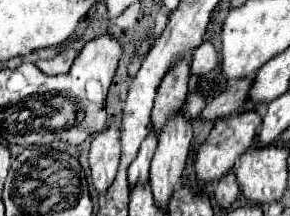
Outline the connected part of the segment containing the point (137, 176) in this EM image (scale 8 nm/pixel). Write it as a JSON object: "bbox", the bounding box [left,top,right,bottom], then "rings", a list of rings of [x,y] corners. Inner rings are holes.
{"bbox":[128,132,158,186],"rings":[[[150,132],[150,134],[146,136],[146,140],[142,142],[136,160],[134,160],[134,162],[130,164],[130,168],[128,168],[128,182],[130,182],[130,186],[148,184],[148,178],[150,178],[148,170],[150,170],[150,162],[152,162],[156,144],[158,144],[158,134],[156,134],[156,132]]]}

